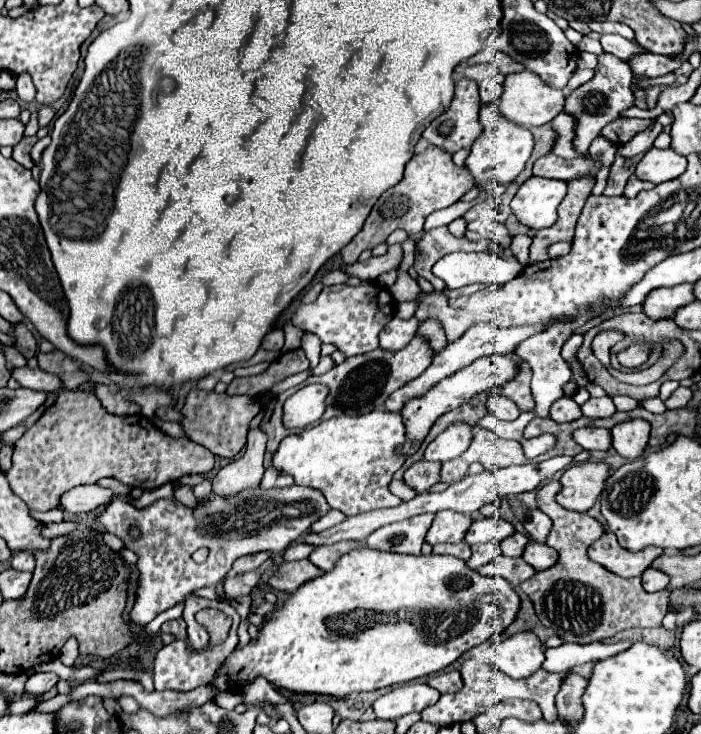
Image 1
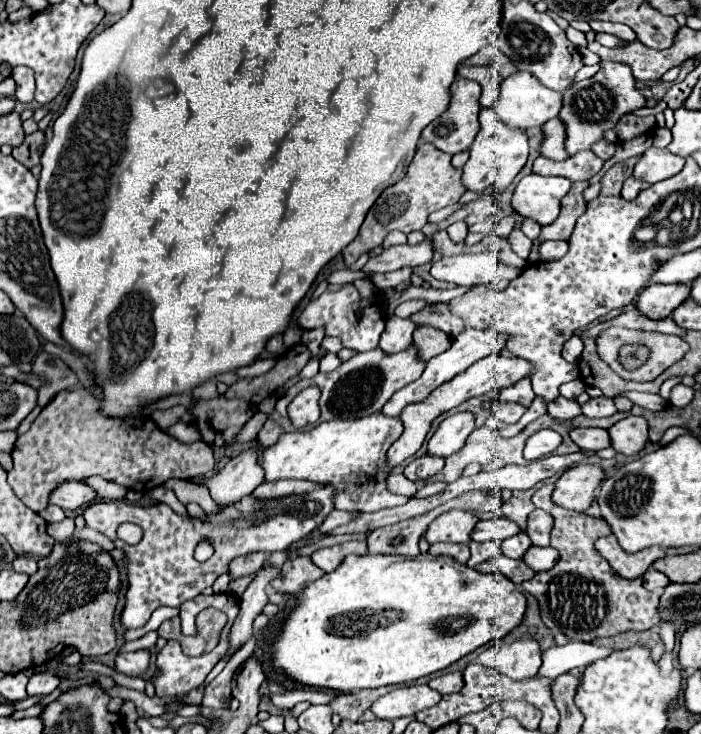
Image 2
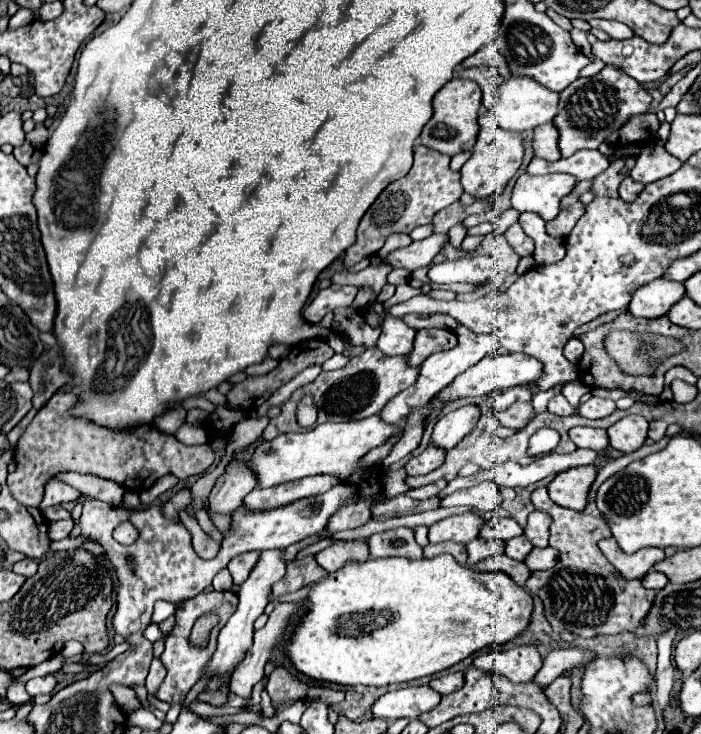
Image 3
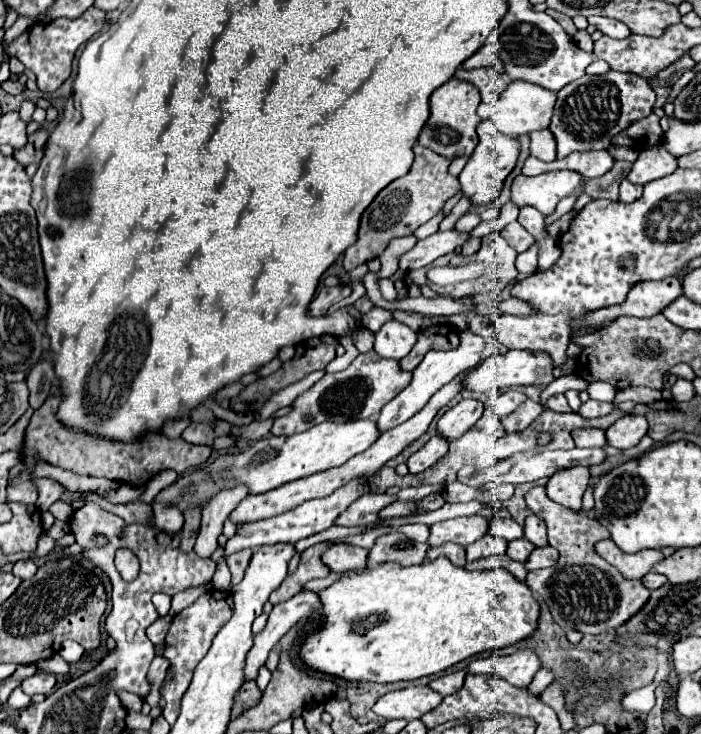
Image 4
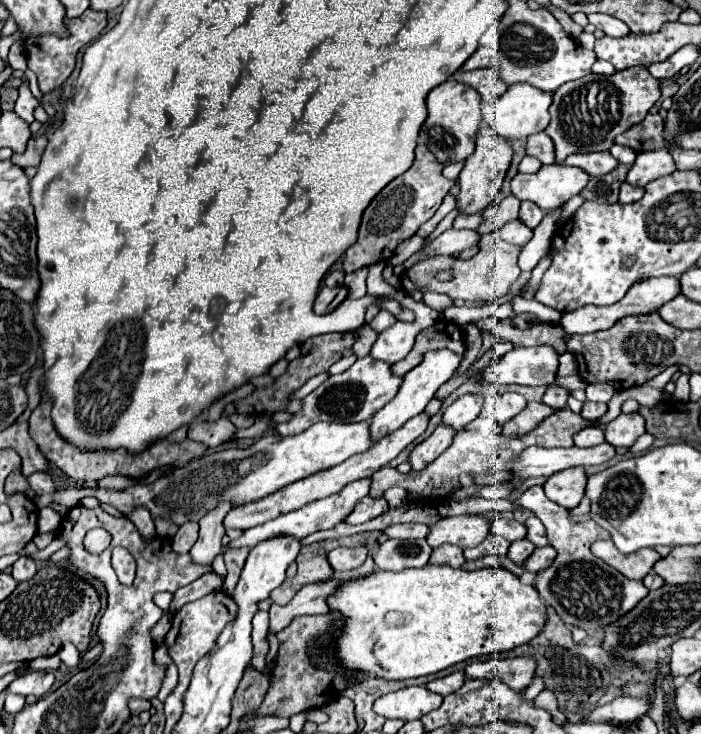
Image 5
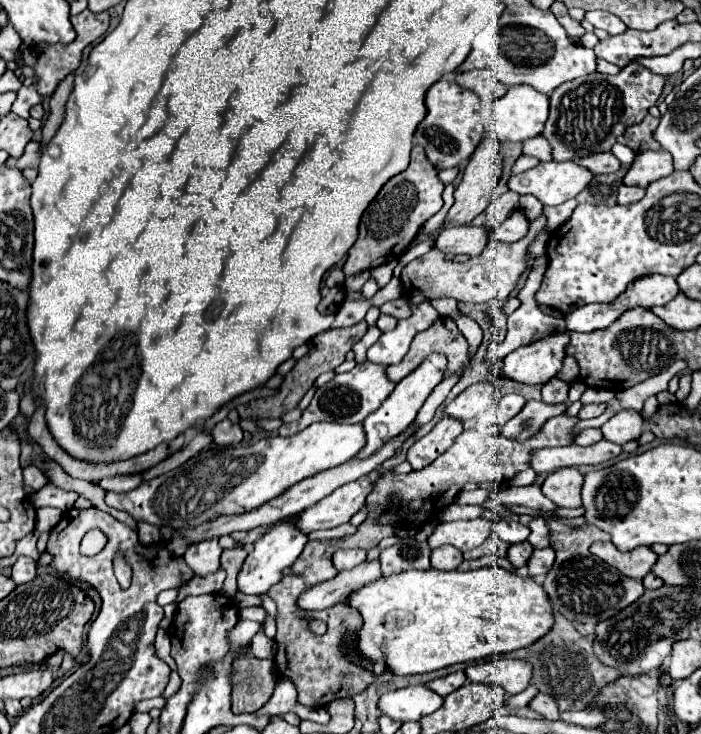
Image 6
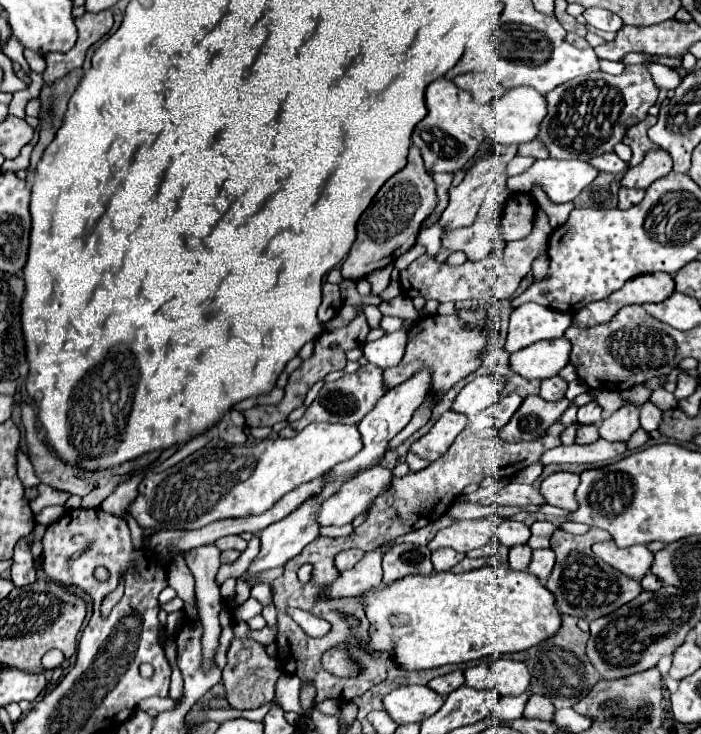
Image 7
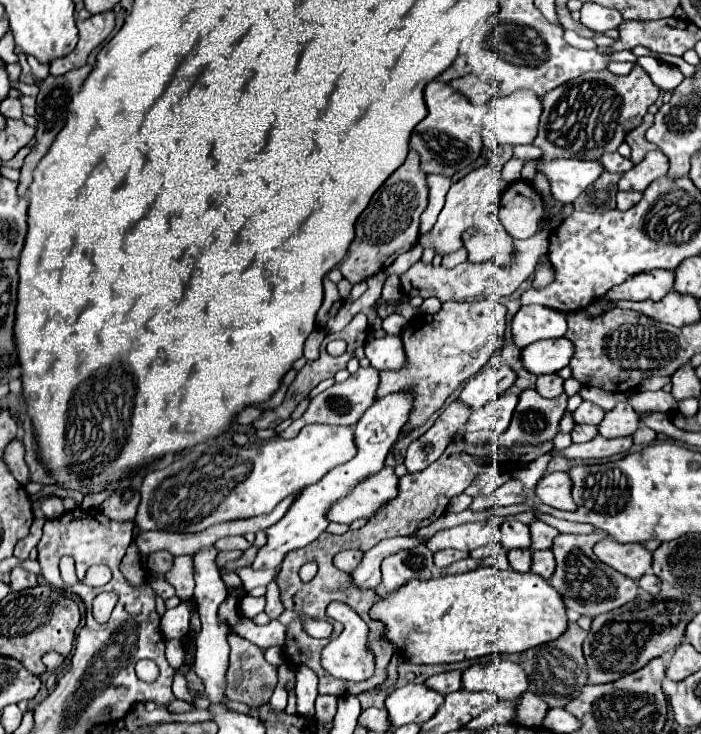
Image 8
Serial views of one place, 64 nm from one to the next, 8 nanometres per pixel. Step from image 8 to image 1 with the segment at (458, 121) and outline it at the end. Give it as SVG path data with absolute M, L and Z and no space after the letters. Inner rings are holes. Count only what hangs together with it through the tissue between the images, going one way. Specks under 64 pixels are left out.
M468 78L456 80L456 94L450 108L440 114L432 124L424 130L424 138L454 154L462 148L470 148L472 142L482 132L482 124L478 120L480 100L478 100L478 84Z

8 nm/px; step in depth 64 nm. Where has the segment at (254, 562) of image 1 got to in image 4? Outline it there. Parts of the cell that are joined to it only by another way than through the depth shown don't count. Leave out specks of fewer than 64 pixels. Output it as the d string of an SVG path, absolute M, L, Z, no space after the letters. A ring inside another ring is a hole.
M246 548L246 550L240 550L240 552L236 552L236 554L232 554L232 556L226 558L226 564L230 572L232 572L232 586L235 586L242 580L244 570L246 570L246 566L248 566L248 562L250 562L252 552L254 552L254 550Z

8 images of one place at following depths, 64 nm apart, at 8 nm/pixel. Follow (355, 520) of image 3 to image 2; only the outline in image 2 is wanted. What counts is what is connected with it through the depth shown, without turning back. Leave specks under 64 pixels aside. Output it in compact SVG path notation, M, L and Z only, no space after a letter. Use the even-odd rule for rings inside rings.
M332 510L328 514L328 518L324 520L324 524L320 524L320 532L332 532L338 526L350 524L356 516L360 516L362 512L346 512L346 510Z

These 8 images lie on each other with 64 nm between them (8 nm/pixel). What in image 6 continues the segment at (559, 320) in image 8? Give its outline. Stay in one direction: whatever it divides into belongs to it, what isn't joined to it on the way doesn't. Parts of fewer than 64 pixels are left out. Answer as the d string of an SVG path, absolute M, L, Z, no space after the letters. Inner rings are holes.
M532 268L526 286L518 292L518 298L522 300L522 306L510 314L507 318L507 334L504 342L494 342L486 354L488 360L498 360L510 354L512 350L526 346L534 342L534 336L538 334L562 334L564 328L564 316L555 318L544 314L534 299L536 286L542 282L544 268Z

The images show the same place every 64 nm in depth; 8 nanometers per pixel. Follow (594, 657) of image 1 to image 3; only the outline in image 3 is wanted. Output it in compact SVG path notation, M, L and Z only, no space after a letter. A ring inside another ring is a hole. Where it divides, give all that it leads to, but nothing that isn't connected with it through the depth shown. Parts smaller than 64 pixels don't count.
M564 648L564 650L556 650L550 652L550 660L544 660L544 666L540 668L540 672L534 676L534 682L540 688L546 688L548 684L552 684L560 674L564 674L568 668L578 666L580 662L584 662L588 656L588 650L578 650L578 648Z

